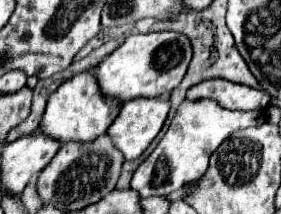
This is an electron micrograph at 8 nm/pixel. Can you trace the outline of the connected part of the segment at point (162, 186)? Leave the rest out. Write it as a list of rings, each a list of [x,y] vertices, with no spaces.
[[[209,99],[185,101],[177,109],[165,137],[133,173],[131,189],[135,189],[139,197],[169,195],[181,189],[185,183],[199,179],[207,171],[211,153],[227,139],[227,135],[231,135],[231,131],[251,125],[257,127],[261,123],[265,123],[265,115],[261,111],[227,111],[217,103],[211,103]]]

